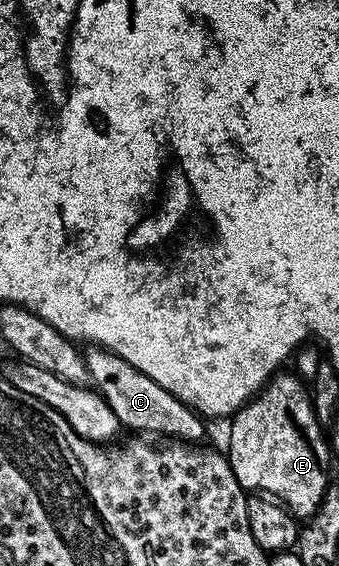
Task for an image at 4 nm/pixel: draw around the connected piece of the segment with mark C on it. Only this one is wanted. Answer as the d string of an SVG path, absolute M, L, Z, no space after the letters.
M88 346L85 358L91 374L90 386L98 391L109 409L117 413L120 428L127 430L128 427L131 433L146 433L148 436L171 435L167 437L175 441L199 441L202 437L204 420L177 396L169 393L169 389L157 385L153 377L145 377L141 369L133 369L129 361L117 357L103 347Z

